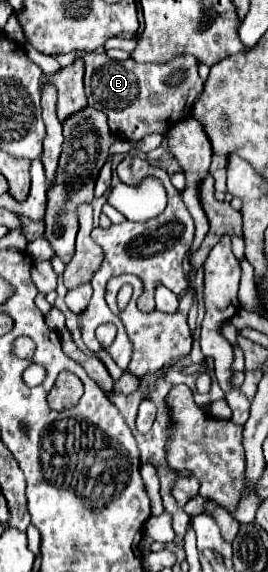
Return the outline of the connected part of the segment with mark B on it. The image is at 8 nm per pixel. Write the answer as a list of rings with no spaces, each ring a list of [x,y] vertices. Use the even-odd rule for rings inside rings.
[[[86,53],[84,61],[84,91],[88,105],[102,111],[108,117],[108,125],[120,139],[140,141],[150,133],[168,133],[168,129],[180,119],[188,117],[192,105],[204,91],[204,81],[198,75],[198,61],[192,55],[180,55],[168,63],[136,63],[132,59],[116,61],[106,53]],[[176,69],[186,69],[186,79],[178,87],[168,87],[164,79]]]

